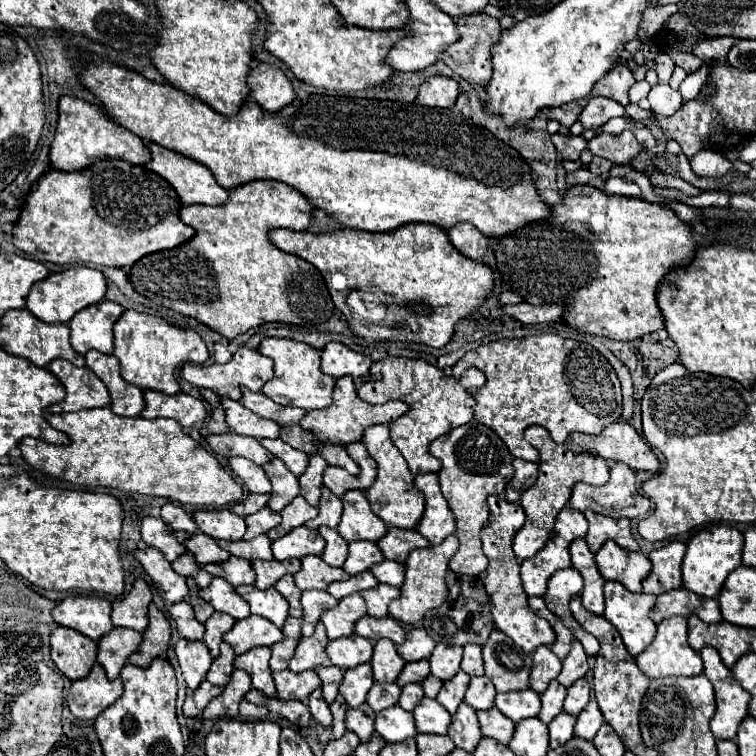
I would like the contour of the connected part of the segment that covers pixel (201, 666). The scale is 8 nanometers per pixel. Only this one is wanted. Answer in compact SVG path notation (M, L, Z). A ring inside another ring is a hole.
M179 639L175 645L175 653L177 653L179 667L183 671L183 679L185 679L187 687L197 689L211 667L211 655L209 655L205 643Z

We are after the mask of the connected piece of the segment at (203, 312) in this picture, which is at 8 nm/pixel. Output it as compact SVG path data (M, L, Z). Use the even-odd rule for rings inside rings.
M251 181L239 185L229 191L229 199L225 205L209 207L209 205L185 205L179 209L179 219L195 229L195 235L181 243L175 249L157 251L145 255L129 269L129 283L133 289L181 315L193 317L225 339L235 339L237 335L249 331L251 327L259 327L263 323L289 323L301 327L313 327L325 323L335 305L327 291L327 285L321 273L307 261L297 255L285 253L271 245L267 233L275 227L287 227L293 231L303 231L311 223L311 203L299 195L297 189L281 183L281 181Z

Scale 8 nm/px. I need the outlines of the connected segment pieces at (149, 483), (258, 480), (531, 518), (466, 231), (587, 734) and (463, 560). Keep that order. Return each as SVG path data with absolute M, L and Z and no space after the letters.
M109 407L49 415L49 425L69 435L69 445L21 439L21 457L49 477L85 487L115 487L129 493L167 497L197 507L221 509L243 497L239 483L197 441L183 433L173 419L119 417Z
M231 457L229 459L229 469L243 481L243 485L251 491L251 493L269 493L271 491L271 483L265 475L265 471L251 463L245 457Z
M533 425L525 429L525 439L539 451L539 477L533 487L529 487L523 497L521 497L521 507L525 509L525 525L523 529L517 531L513 539L513 551L517 559L527 559L533 557L549 539L549 533L553 531L555 517L559 511L569 503L573 485L583 481L587 485L605 485L609 479L609 467L605 459L599 459L597 455L587 455L587 453L573 453L565 445L555 445L555 441L549 437L547 429Z
M455 223L455 227L451 227L447 235L451 243L455 245L455 249L461 251L465 257L475 259L475 261L483 259L483 253L487 251L487 239L471 223Z
M591 699L587 703L587 707L577 715L577 723L575 723L575 735L581 739L591 741L595 737L595 733L599 731L599 727L603 725L603 715L595 703L595 699Z
M469 421L459 429L453 429L443 437L437 437L429 445L429 453L441 459L441 471L437 473L439 485L457 523L455 537L459 539L459 549L451 557L449 569L453 573L463 573L463 575L481 575L487 569L487 557L481 551L481 537L479 537L483 525L489 519L487 497L501 495L505 491L505 485L513 475L513 465L511 465L513 457L495 431L475 421Z

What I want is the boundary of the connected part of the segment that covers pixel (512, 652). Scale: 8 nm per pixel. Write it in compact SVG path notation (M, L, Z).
M493 629L483 645L485 677L491 679L497 691L519 691L529 687L531 655L527 655L513 639L503 631Z

